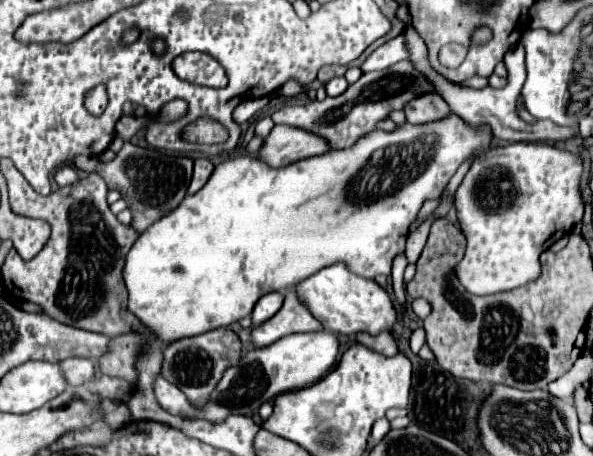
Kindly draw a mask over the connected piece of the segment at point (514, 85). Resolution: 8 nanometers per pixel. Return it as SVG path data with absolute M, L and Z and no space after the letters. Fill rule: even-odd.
M406 27L404 35L408 37L408 49L412 49L412 53L408 53L408 59L412 61L412 65L416 65L416 69L420 69L420 73L428 73L428 79L432 81L432 85L436 85L436 89L440 89L440 97L444 101L448 101L450 109L460 115L464 121L472 123L472 125L482 125L488 123L492 127L492 133L496 139L500 141L542 141L542 143L558 143L558 141L568 141L570 137L576 135L576 129L560 129L556 125L552 125L552 121L538 121L534 125L524 123L518 115L516 115L516 99L520 95L520 89L526 81L526 69L524 69L524 47L518 43L516 47L512 47L506 57L506 69L508 69L508 85L504 89L492 89L492 87L484 87L484 89L472 89L472 87L464 87L458 85L454 81L444 79L438 71L432 69L430 61L428 61L428 49L424 39L412 29Z

